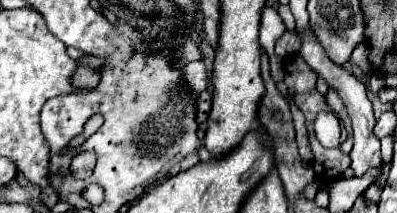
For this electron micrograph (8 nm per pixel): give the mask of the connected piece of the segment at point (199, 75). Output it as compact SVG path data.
M203 60L183 66L181 72L185 72L185 84L189 84L189 88L193 88L193 92L199 94L199 92L205 90L205 86L207 86L207 72L205 72Z

